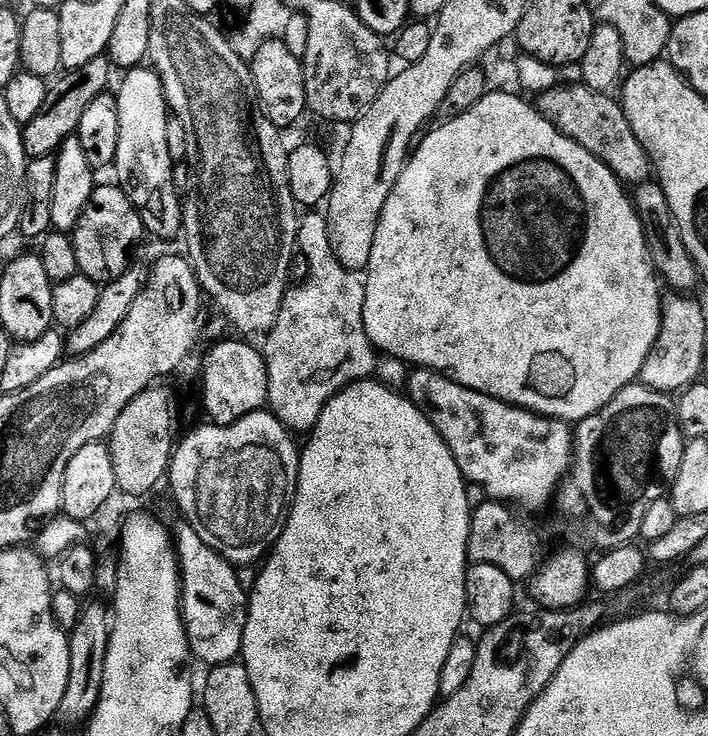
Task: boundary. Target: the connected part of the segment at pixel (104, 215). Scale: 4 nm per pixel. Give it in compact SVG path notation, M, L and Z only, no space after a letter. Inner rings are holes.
M94 188L92 201L71 233L80 272L101 286L126 274L128 268L134 264L132 251L139 246L140 239L144 236L145 217L141 209L133 204L131 195L121 188Z

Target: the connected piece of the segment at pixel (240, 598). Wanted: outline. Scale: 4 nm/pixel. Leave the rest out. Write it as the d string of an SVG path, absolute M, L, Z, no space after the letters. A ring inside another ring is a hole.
M188 526L178 536L178 559L182 567L182 611L185 624L188 627L188 637L191 649L207 666L218 664L231 664L244 651L244 631L248 621L248 605L250 596L242 586L239 585L239 574L229 561L217 554L213 548L208 548L198 538L195 528Z

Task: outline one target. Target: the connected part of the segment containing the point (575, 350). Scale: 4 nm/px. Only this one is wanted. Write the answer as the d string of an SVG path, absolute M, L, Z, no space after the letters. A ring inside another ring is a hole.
M489 91L474 107L467 109L461 116L434 128L428 137L425 135L415 145L414 151L409 155L408 162L405 164L394 190L390 190L390 198L386 198L386 206L380 215L378 230L374 234L374 250L370 250L370 262L366 269L366 283L364 286L366 290L364 325L373 348L387 354L389 357L403 360L408 366L417 364L417 369L431 370L436 374L451 376L452 379L457 380L458 383L470 390L493 396L507 404L515 404L517 408L526 408L530 412L538 412L541 416L550 416L554 420L579 422L587 416L594 415L605 408L627 384L633 383L639 377L642 366L646 362L646 358L660 333L660 321L662 319L662 300L660 304L660 288L662 289L662 284L658 279L658 269L654 263L654 252L648 249L650 240L646 235L644 222L640 219L640 214L636 210L635 203L630 199L629 193L628 196L624 193L626 191L625 185L594 154L587 152L581 144L574 142L569 136L562 135L548 121L547 117L543 116L533 105L531 108L522 97L511 96L508 92Z

